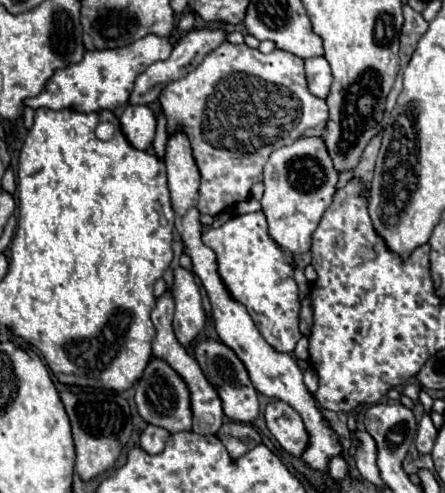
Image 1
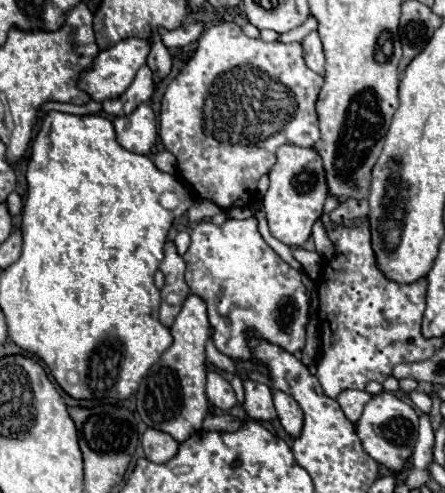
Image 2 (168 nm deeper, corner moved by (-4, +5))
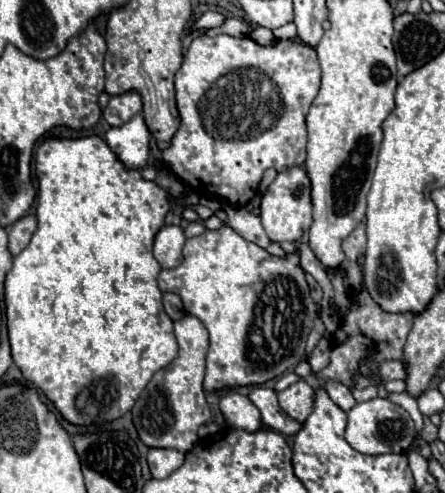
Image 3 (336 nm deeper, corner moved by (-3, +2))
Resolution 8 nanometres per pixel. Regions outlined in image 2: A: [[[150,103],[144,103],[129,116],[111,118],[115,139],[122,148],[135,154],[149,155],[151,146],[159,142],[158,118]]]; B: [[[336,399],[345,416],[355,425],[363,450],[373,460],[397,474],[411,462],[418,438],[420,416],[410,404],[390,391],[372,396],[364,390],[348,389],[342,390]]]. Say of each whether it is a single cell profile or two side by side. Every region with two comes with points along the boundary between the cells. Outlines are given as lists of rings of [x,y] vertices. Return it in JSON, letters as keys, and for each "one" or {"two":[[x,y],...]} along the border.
{"A":"one","B":{"two":[[372,396],[362,407],[360,416],[354,424]]}}

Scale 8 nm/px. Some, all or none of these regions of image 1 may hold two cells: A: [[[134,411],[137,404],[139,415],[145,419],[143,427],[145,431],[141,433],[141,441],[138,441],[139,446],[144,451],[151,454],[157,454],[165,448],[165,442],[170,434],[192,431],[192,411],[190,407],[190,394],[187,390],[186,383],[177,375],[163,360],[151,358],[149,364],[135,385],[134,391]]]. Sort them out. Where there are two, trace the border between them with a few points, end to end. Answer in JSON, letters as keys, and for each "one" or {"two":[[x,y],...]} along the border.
{"A":{"two":[[145,424],[151,423],[163,426],[170,433]]}}

